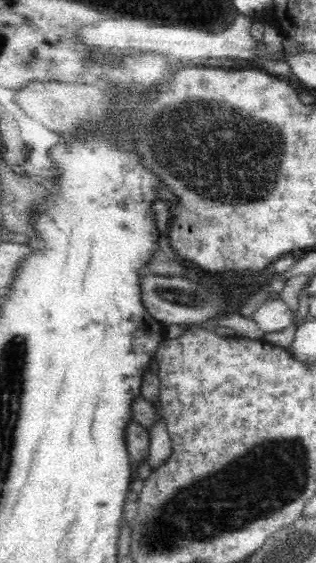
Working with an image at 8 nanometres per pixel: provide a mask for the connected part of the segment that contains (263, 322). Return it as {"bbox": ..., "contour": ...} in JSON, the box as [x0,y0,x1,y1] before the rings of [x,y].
{"bbox":[253,296,296,332],"contour":[[[278,296],[261,304],[253,312],[253,321],[266,332],[278,332],[290,326],[296,310],[291,310],[282,298]]]}

